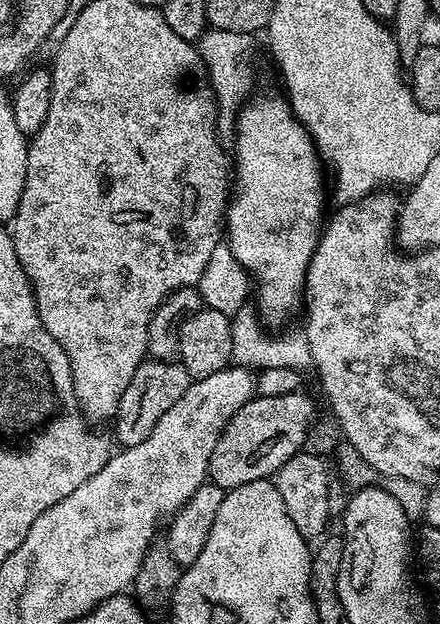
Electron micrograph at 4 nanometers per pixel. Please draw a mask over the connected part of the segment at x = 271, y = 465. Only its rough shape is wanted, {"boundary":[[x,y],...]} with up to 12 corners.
{"boundary":[[306,392],[254,396],[229,419],[207,476],[274,478],[317,421]]}

